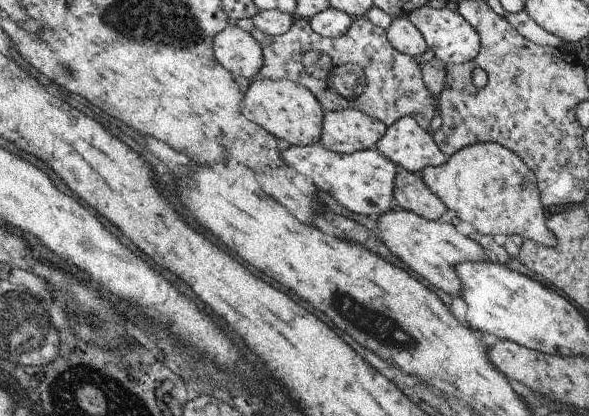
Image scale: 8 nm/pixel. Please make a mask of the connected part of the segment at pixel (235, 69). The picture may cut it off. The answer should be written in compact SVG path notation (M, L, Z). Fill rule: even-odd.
M226 26L215 38L218 61L235 76L253 81L264 65L264 52L254 35L236 26Z

